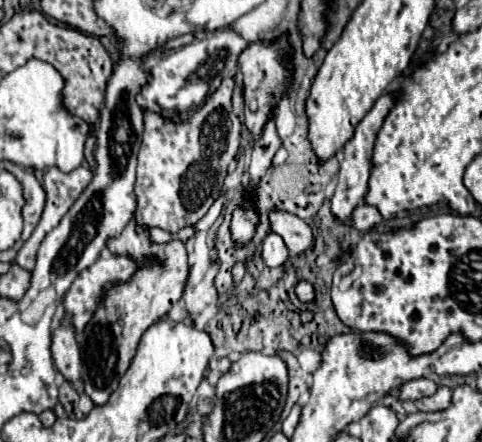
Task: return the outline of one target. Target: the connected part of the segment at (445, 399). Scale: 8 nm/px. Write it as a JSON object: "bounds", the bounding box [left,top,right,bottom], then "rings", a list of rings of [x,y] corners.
{"bounds":[415,386,453,412],"rings":[[[439,386],[439,388],[437,388],[437,392],[435,392],[433,396],[417,400],[417,402],[415,402],[415,406],[417,406],[417,410],[421,410],[421,412],[447,410],[447,408],[451,406],[451,396],[453,396],[453,392],[451,392],[451,388],[449,388],[449,386]]]}

